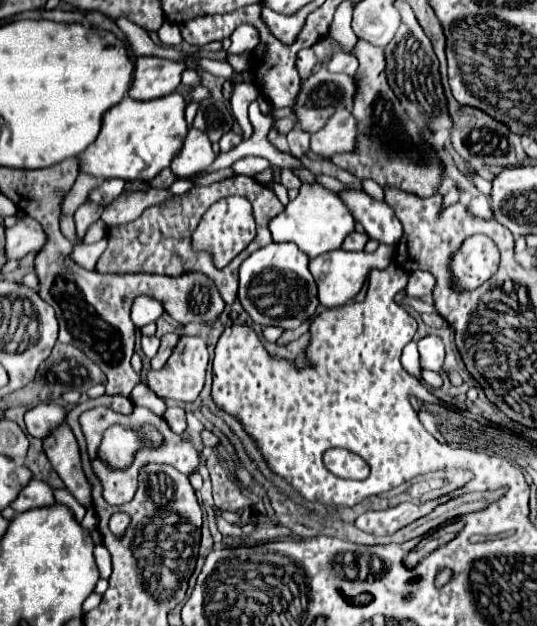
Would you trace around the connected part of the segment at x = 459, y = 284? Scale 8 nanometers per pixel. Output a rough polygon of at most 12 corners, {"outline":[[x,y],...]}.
{"outline":[[469,236],[449,262],[453,290],[487,282],[501,262],[495,242]]}

